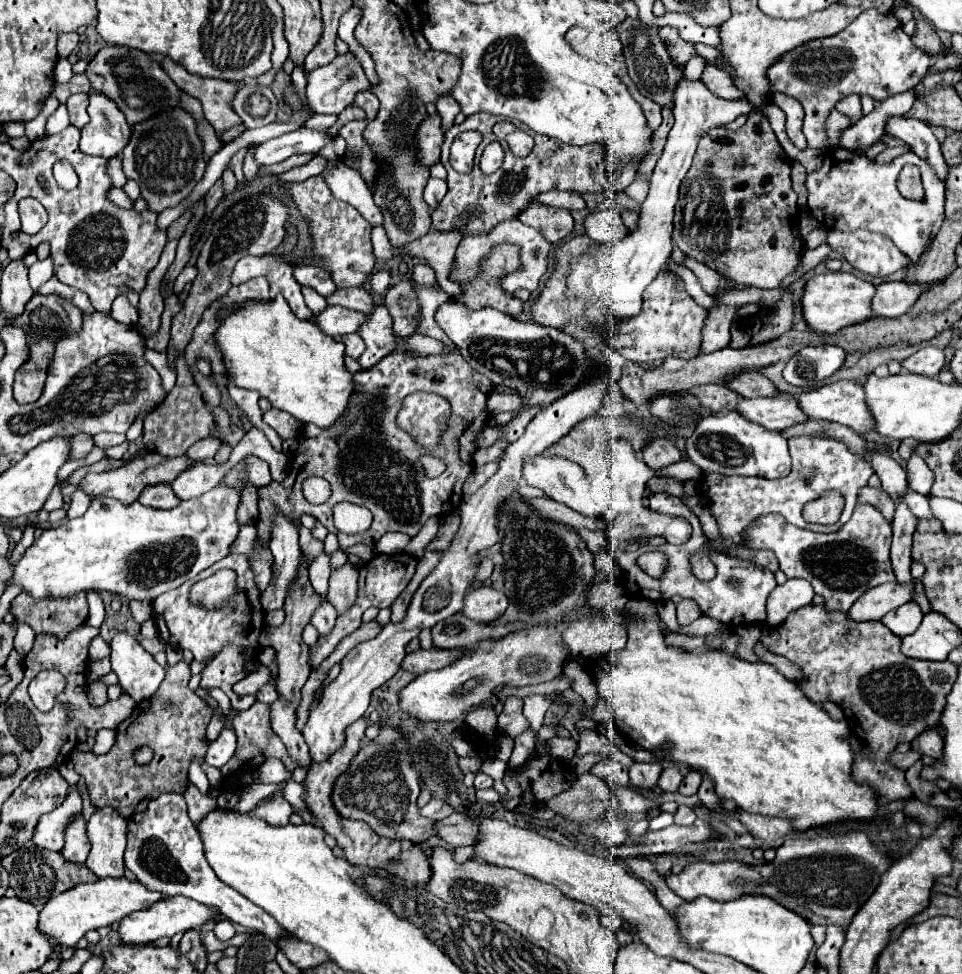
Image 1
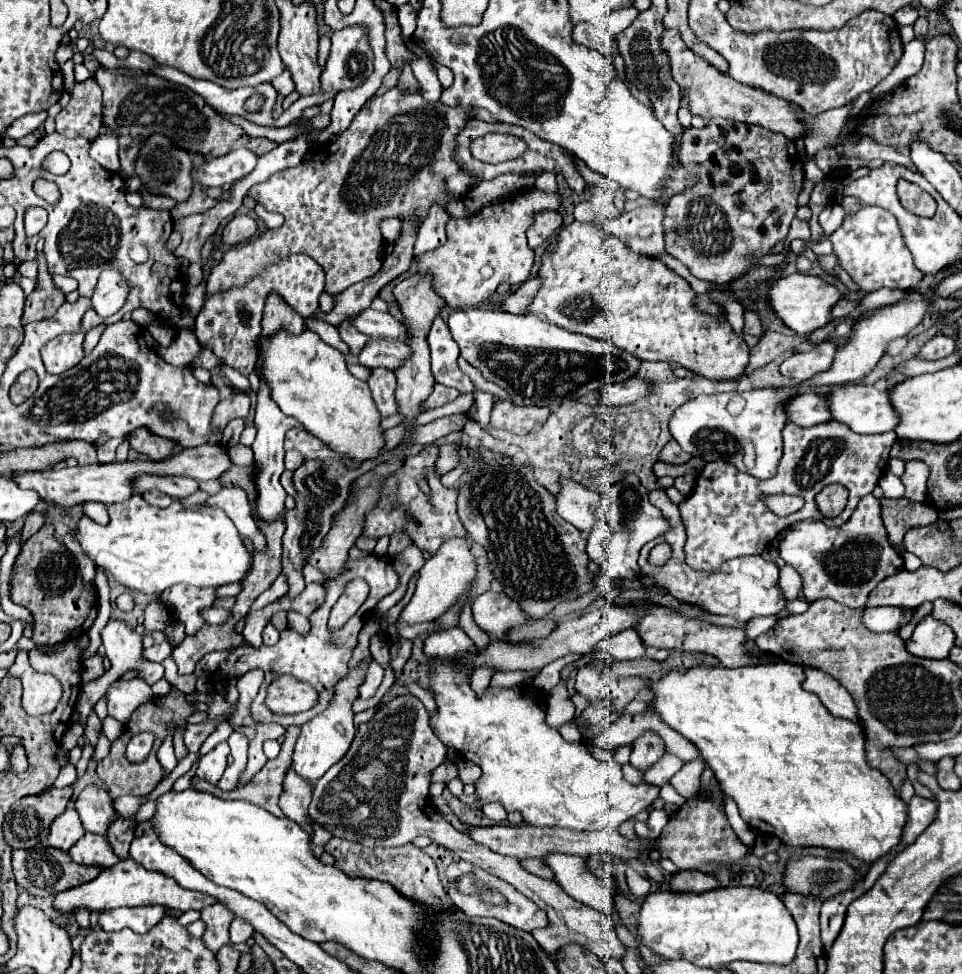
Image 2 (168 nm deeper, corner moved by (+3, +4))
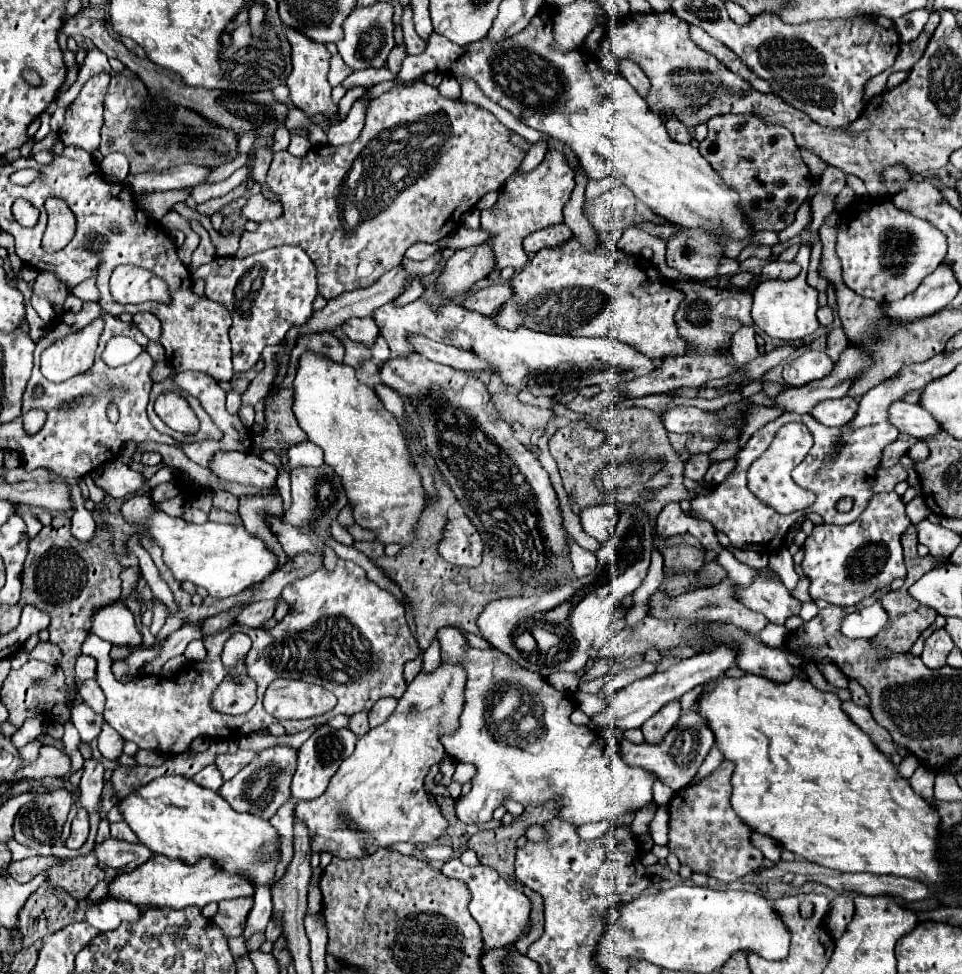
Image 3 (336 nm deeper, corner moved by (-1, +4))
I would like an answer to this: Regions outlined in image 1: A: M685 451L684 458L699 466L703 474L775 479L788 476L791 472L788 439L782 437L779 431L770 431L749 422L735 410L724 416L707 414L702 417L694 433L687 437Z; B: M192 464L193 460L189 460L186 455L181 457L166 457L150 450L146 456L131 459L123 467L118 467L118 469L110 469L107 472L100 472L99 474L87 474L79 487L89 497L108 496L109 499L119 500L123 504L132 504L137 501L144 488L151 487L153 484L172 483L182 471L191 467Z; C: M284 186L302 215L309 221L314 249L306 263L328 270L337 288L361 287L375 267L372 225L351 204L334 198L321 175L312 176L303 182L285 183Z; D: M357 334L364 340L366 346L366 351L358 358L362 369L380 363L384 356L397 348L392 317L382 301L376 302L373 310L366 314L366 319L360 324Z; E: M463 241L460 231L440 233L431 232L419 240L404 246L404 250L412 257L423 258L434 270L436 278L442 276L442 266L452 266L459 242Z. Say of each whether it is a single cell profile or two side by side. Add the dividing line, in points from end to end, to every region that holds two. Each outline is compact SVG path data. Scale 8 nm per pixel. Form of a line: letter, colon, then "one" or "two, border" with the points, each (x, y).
A: one
B: one
C: one
D: one
E: one

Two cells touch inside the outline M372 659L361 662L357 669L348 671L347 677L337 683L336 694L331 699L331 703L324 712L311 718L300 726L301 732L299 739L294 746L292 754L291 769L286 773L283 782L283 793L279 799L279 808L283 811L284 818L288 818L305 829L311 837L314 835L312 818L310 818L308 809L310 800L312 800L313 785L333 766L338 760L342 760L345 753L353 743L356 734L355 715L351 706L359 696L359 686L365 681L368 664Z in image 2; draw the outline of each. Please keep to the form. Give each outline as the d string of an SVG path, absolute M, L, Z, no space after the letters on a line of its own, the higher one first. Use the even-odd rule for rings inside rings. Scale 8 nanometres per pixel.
M371 658L365 660L360 663L357 669L348 671L347 677L337 683L336 694L334 694L334 698L331 699L327 709L300 726L301 732L294 746L291 768L294 769L297 775L308 780L312 785L316 784L333 764L337 764L338 760L342 760L342 757L349 751L349 747L353 743L356 725L351 706L359 696L358 688L365 681L367 667L371 661Z
M292 768L289 769L284 778L284 791L279 799L279 808L283 811L284 818L298 824L301 829L305 829L313 837L312 818L308 813L313 785L297 775Z

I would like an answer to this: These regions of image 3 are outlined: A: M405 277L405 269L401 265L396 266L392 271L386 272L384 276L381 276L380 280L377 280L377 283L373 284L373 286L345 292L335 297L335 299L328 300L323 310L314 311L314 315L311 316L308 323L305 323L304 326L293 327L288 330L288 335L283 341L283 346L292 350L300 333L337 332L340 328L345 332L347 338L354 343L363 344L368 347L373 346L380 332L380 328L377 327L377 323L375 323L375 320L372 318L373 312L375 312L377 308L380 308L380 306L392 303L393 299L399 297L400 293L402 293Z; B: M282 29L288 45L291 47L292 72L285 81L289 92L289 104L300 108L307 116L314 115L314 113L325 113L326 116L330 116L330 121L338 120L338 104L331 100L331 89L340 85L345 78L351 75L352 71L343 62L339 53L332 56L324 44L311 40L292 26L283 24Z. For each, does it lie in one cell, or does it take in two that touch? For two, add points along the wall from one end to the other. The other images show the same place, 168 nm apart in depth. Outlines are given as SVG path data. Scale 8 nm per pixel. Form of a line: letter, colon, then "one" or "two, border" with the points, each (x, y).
A: two, border (371, 316), (349, 317), (341, 327)
B: two, border (331, 55), (329, 57), (327, 80), (332, 86)

